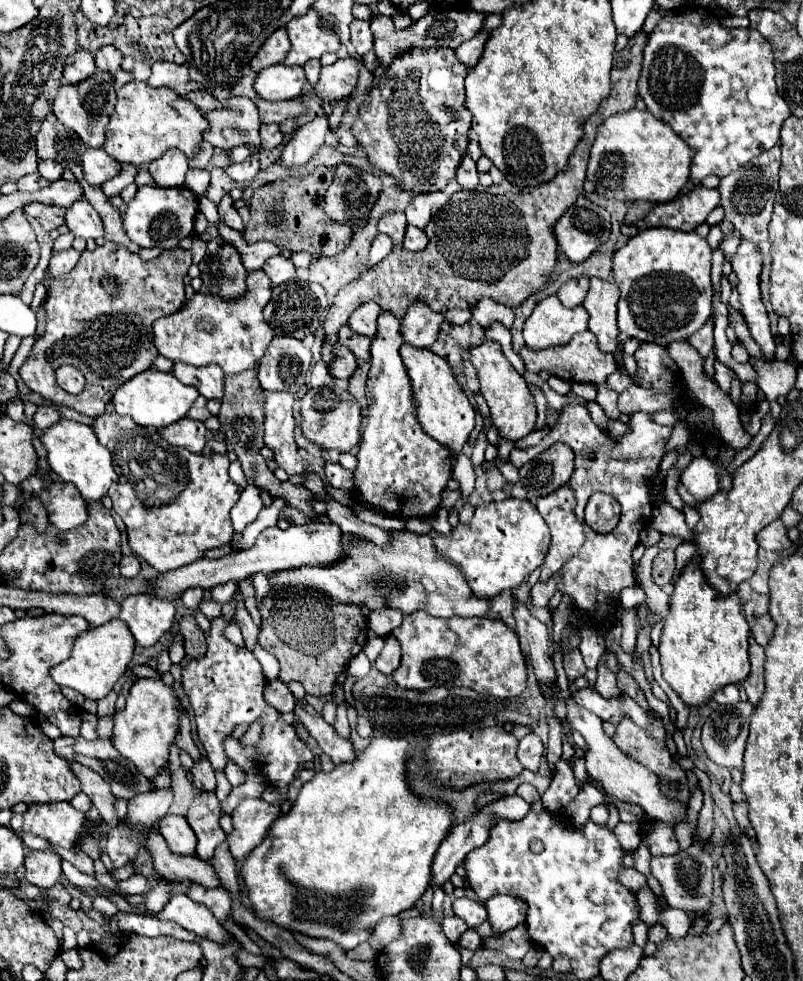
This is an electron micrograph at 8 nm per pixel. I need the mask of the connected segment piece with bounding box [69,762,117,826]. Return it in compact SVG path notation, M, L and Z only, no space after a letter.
M69 762L69 768L79 778L81 786L83 786L83 792L91 798L91 802L99 810L99 814L109 822L109 826L117 826L117 820L115 820L115 796L111 794L109 784L95 770L91 770L89 766Z

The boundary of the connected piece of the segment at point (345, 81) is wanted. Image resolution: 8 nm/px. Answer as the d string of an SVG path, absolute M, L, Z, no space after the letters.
M345 58L337 60L331 66L323 66L319 82L313 86L313 90L323 102L339 102L351 94L351 88L355 84L357 84L357 60Z

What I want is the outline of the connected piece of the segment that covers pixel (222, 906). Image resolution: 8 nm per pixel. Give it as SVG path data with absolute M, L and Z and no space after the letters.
M191 882L187 896L191 900L207 906L219 922L223 922L231 916L231 896L223 888L205 888L201 884Z

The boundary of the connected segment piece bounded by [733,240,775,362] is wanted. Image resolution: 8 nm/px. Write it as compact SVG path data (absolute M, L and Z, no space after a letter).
M743 240L733 256L733 272L739 278L739 302L741 314L749 326L753 340L759 344L761 354L767 362L775 360L775 342L773 334L769 332L769 318L767 310L761 302L759 290L759 268L763 266L763 256L759 256L759 248L749 240Z

